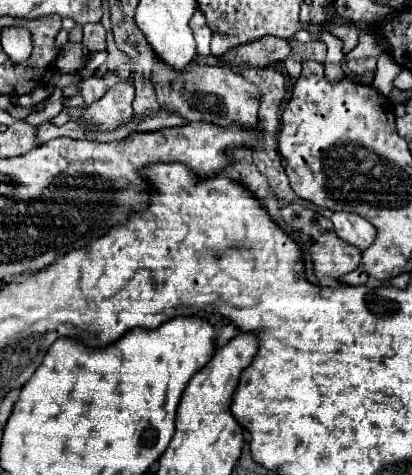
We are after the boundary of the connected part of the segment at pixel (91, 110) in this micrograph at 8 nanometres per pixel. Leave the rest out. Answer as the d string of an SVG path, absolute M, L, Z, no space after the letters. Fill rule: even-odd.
M120 81L118 85L110 87L100 101L96 101L84 109L82 121L96 125L100 131L112 131L120 123L130 121L130 117L134 115L132 101L134 101L132 83Z

